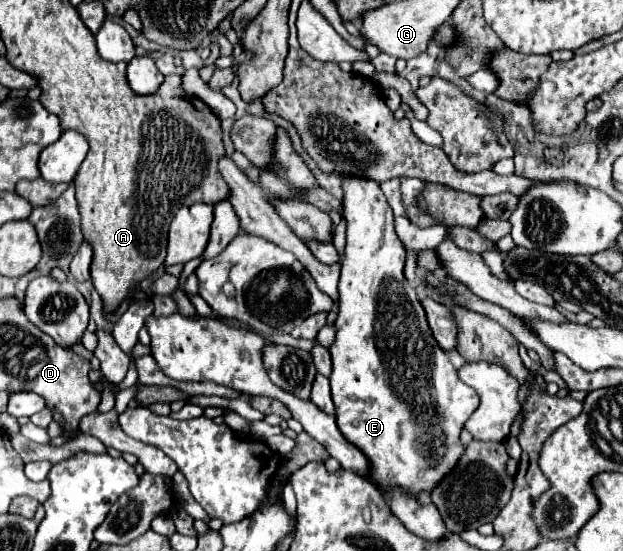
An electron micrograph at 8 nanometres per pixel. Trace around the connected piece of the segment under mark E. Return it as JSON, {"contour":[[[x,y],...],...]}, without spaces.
{"contour":[[[342,177],[344,183],[344,219],[348,223],[346,229],[346,251],[344,251],[344,259],[342,259],[342,275],[340,275],[340,301],[338,301],[338,317],[336,317],[336,341],[330,347],[332,353],[332,375],[330,375],[330,387],[332,387],[332,399],[334,399],[334,407],[336,407],[336,423],[338,429],[342,431],[344,439],[352,445],[356,445],[368,459],[370,459],[370,471],[368,471],[368,479],[380,487],[382,491],[388,489],[402,489],[406,495],[410,497],[418,497],[422,491],[432,491],[436,487],[436,483],[440,483],[440,479],[444,479],[444,475],[448,475],[448,471],[452,471],[452,467],[456,467],[460,455],[464,453],[464,445],[460,443],[460,431],[464,427],[464,423],[470,419],[470,415],[476,411],[478,407],[478,395],[472,387],[468,387],[466,383],[460,383],[460,377],[456,373],[456,369],[452,367],[448,355],[444,353],[444,349],[436,343],[432,329],[426,321],[426,313],[424,307],[416,295],[416,289],[406,281],[404,277],[404,261],[406,261],[406,251],[394,231],[394,215],[392,215],[392,207],[388,205],[384,193],[380,191],[380,185],[376,185],[376,181],[370,179],[350,179],[350,177]]]}

